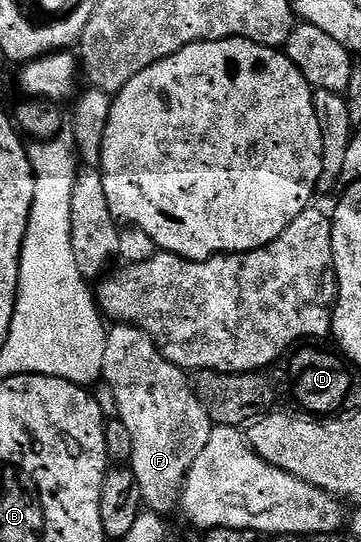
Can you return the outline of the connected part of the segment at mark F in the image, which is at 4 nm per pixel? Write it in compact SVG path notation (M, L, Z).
M117 325L108 332L101 373L104 382L109 383L114 390L115 401L118 403L117 419L127 427L127 432L131 433L131 470L139 481L144 506L153 513L166 513L165 511L171 510L172 507L174 510L181 501L185 474L189 472L191 465L195 465L215 426L209 420L207 409L203 409L199 401L196 386L184 369L176 367L163 357L163 353L146 331L132 325Z

